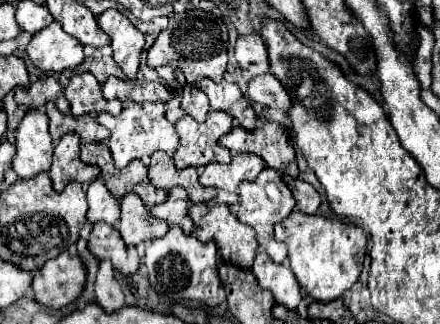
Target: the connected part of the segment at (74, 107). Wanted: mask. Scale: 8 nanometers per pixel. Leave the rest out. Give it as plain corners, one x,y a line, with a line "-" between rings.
91,73
83,75
73,75
67,89
65,97
71,103
71,113
73,117
81,115
97,115
101,111
107,111
111,115
119,115
121,103
119,101
105,101
101,95
101,85

